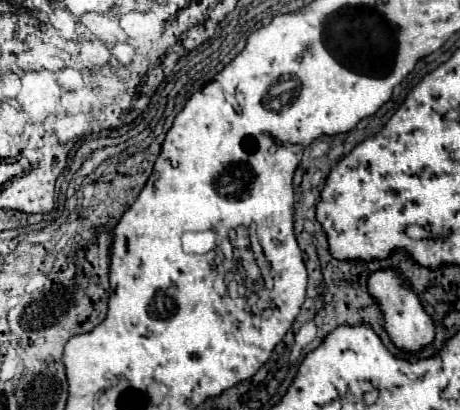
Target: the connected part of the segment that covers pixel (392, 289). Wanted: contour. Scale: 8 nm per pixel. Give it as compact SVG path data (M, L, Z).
M381 270L381 272L375 272L369 276L369 284L367 284L369 292L379 300L379 306L385 314L385 328L387 328L387 334L391 336L391 340L403 348L403 350L411 350L411 352L417 352L421 350L423 346L431 344L433 342L433 336L435 336L435 326L433 326L433 320L425 314L419 298L401 286L401 280L397 276L397 272L393 270Z

